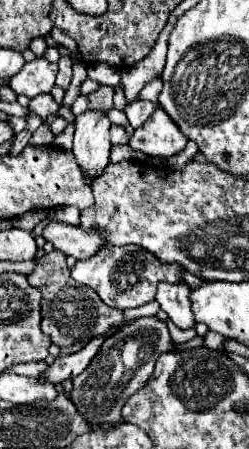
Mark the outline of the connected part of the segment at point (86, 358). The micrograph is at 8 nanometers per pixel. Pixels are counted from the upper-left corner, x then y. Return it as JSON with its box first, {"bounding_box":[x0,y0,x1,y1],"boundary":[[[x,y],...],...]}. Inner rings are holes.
{"bounding_box":[41,336,105,384],"boundary":[[[97,336],[87,346],[83,346],[79,352],[55,358],[55,362],[45,372],[41,372],[41,378],[51,384],[63,382],[67,378],[75,378],[77,374],[81,374],[89,366],[91,358],[97,354],[103,340],[105,340],[105,336]]]}

